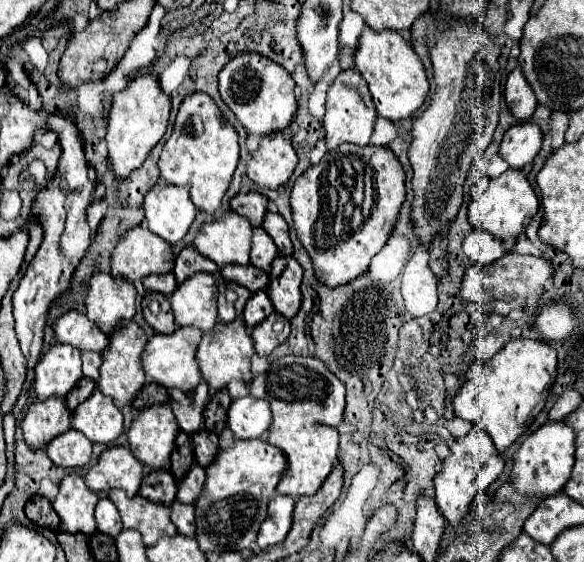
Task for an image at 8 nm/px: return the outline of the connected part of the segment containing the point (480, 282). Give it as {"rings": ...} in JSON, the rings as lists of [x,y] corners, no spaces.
{"rings":[[[506,253],[498,261],[486,267],[472,265],[462,279],[460,295],[464,299],[470,299],[478,303],[482,309],[488,313],[498,313],[506,317],[514,307],[522,307],[522,303],[516,303],[518,299],[524,301],[530,295],[542,295],[544,293],[544,283],[550,279],[554,273],[552,263],[542,259],[542,257],[532,257],[532,255],[520,255],[520,253]]]}

